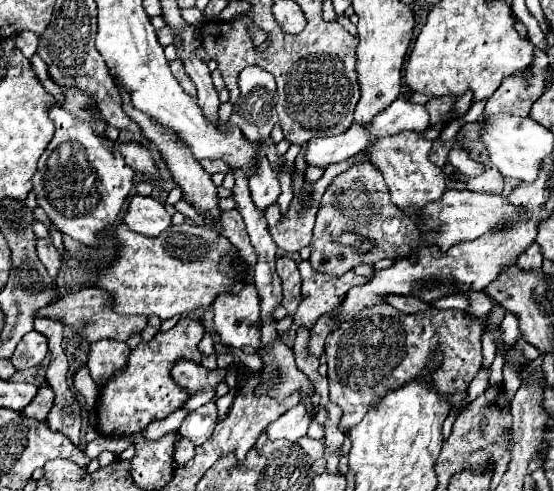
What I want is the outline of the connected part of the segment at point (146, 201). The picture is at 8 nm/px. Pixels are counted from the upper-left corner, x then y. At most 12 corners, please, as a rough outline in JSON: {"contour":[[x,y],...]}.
{"contour":[[133,194],[123,220],[129,230],[159,236],[171,226],[165,206]]}

